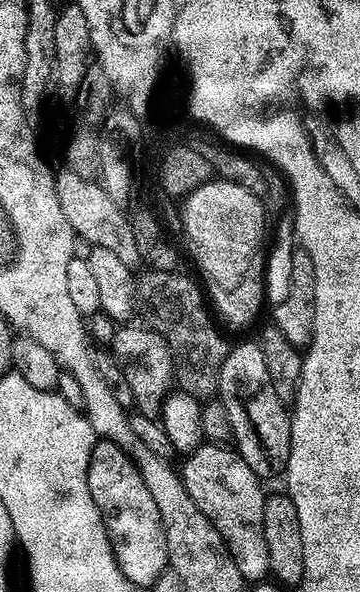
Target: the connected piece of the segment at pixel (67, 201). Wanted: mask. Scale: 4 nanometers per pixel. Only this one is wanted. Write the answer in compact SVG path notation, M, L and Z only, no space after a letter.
M68 168L62 169L55 178L59 204L63 208L63 216L67 216L67 224L71 224L74 235L90 247L108 248L123 260L131 268L142 265L139 256L139 247L135 245L135 232L133 223L128 213L124 214L122 203L111 200L107 192L102 188L100 181L89 181L77 176Z

